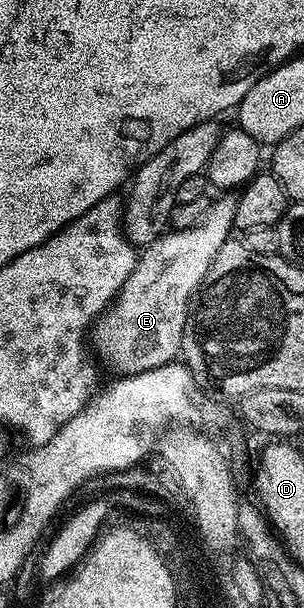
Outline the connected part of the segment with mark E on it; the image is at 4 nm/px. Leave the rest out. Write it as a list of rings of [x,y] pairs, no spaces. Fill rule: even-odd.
[[[224,192],[219,197],[220,199],[213,206],[211,203],[205,209],[204,215],[196,225],[185,230],[165,232],[158,240],[143,247],[136,259],[136,266],[124,281],[124,286],[121,287],[111,305],[95,319],[90,342],[92,338],[93,344],[96,345],[97,356],[106,365],[113,366],[117,370],[115,372],[117,375],[127,376],[153,370],[164,364],[166,360],[174,360],[181,353],[190,303],[204,282],[210,264],[214,264],[214,256],[218,256],[218,248],[222,248],[222,244],[226,244],[234,234],[237,195]]]

